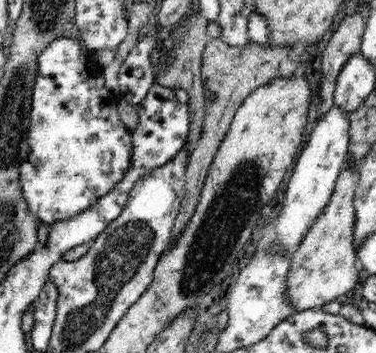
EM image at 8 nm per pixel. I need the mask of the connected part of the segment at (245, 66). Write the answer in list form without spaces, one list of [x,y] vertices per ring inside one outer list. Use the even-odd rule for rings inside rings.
[[[220,38],[208,41],[200,57],[201,80],[204,88],[204,125],[202,125],[199,141],[189,155],[185,169],[187,188],[172,228],[169,245],[180,237],[182,229],[188,225],[188,221],[196,211],[208,170],[226,137],[236,110],[260,86],[269,84],[276,78],[290,78],[294,75],[298,66],[297,57],[296,49],[268,48],[265,44],[250,44],[249,41],[243,46],[232,47],[222,42]]]

